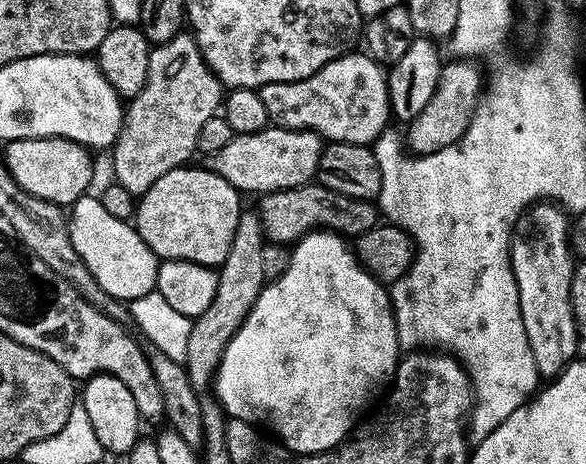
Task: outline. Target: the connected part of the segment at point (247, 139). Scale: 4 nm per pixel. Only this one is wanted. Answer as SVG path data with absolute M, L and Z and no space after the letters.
M269 126L254 134L233 135L222 150L211 153L210 168L241 193L277 192L313 183L325 147L325 141L315 132L308 132L304 128Z

